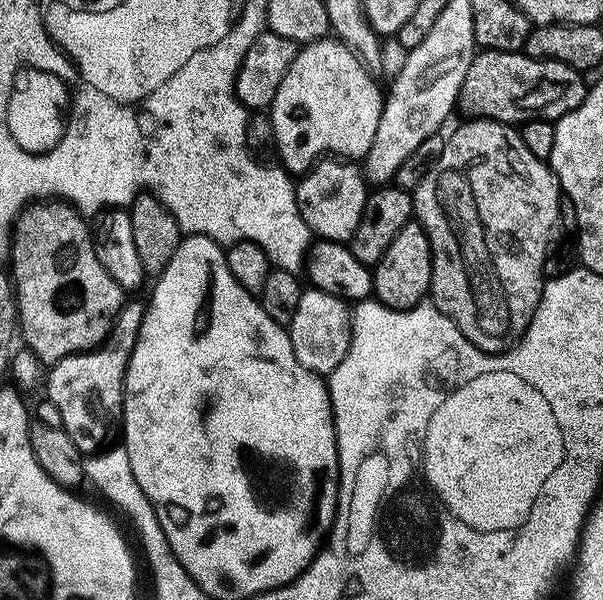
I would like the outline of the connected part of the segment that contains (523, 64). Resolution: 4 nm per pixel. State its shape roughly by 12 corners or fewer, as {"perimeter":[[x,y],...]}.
{"perimeter":[[483,50],[460,107],[511,125],[584,105],[583,72]]}

